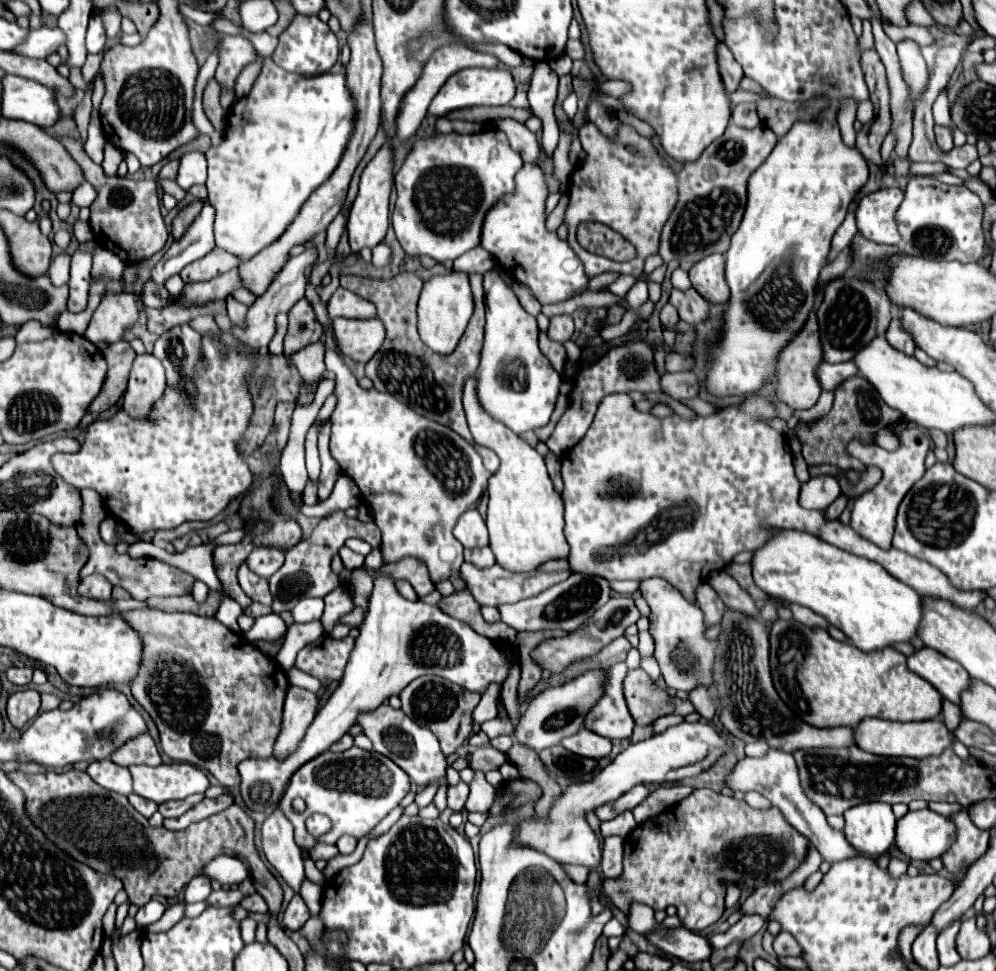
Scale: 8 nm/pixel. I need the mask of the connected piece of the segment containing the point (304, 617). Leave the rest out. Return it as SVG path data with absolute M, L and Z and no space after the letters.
M303 598L293 608L295 622L311 622L319 620L323 614L323 598Z

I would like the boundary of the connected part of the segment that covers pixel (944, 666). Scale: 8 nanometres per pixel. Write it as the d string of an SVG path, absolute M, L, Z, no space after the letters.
M927 646L921 650L915 650L911 656L907 656L907 668L911 668L911 672L921 676L929 684L933 684L941 692L943 698L947 698L955 704L959 704L961 690L969 688L967 670L959 662L955 662Z

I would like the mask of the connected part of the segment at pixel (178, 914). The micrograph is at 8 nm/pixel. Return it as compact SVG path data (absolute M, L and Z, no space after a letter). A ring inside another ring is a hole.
M177 902L173 906L169 906L165 910L165 914L157 922L145 926L145 930L147 932L163 932L163 930L169 930L173 924L177 924L183 918L183 910L185 910L185 902Z

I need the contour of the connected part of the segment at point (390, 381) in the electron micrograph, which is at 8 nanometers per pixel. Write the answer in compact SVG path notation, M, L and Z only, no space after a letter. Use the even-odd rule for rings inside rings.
M403 272L389 280L375 280L365 276L341 276L341 286L359 294L361 298L373 302L377 306L377 316L385 324L387 340L379 348L379 352L367 362L365 376L373 382L379 392L387 392L397 400L403 400L417 414L431 418L443 426L449 426L467 442L473 442L473 436L467 428L461 396L463 384L471 376L471 372L479 366L479 352L483 344L483 326L485 326L485 304L483 304L483 276L471 274L471 286L475 288L477 308L469 320L469 326L459 342L459 346L451 354L437 354L427 348L417 332L417 300L423 288L423 280L415 274Z

